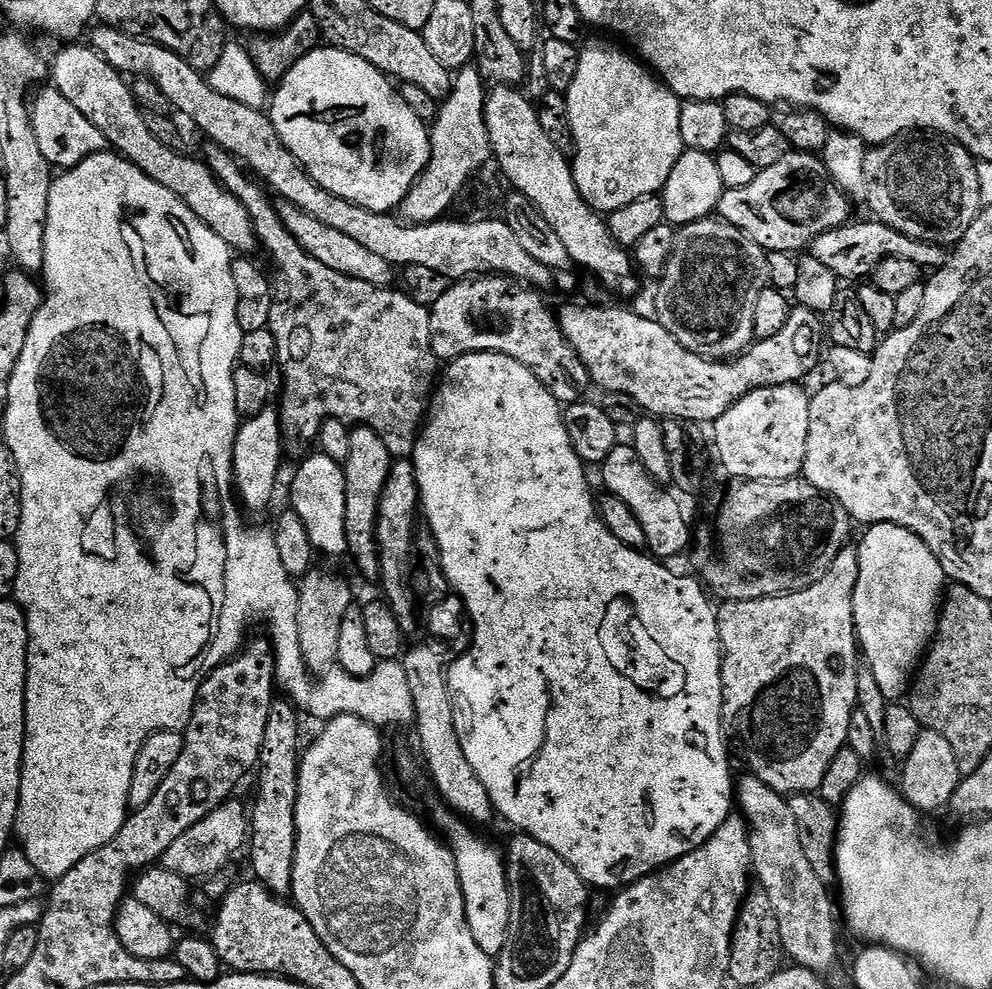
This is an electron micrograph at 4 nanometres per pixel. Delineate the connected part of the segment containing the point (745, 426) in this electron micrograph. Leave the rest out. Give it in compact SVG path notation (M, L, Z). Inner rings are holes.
M800 384L755 388L714 422L716 452L720 455L721 466L729 472L729 477L737 480L790 480L803 473L806 434L810 430L810 396L802 389Z

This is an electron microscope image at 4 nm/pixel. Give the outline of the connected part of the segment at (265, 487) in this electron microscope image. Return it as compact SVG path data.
M269 410L257 416L247 417L236 434L236 446L232 455L232 475L234 488L244 499L243 507L252 512L260 512L272 500L276 492L276 479L280 476L280 459L285 459L286 445L280 435L280 417Z

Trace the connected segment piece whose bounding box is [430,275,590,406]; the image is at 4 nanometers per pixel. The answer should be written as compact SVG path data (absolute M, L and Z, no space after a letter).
M477 276L449 283L442 298L430 306L432 352L437 361L451 362L471 352L506 354L531 370L561 405L583 401L590 389L586 366L564 337L557 313L551 312L540 296L539 291L506 276Z

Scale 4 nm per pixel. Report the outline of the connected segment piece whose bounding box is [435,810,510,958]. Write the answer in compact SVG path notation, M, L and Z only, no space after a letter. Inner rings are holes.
M451 810L443 811L437 814L435 827L442 833L456 859L456 869L460 875L460 885L466 902L466 918L474 934L474 942L478 942L478 946L486 955L495 958L499 956L504 948L504 941L510 935L508 930L510 894L505 853L488 844L487 838L479 836L476 833L479 831L469 821L457 816Z

